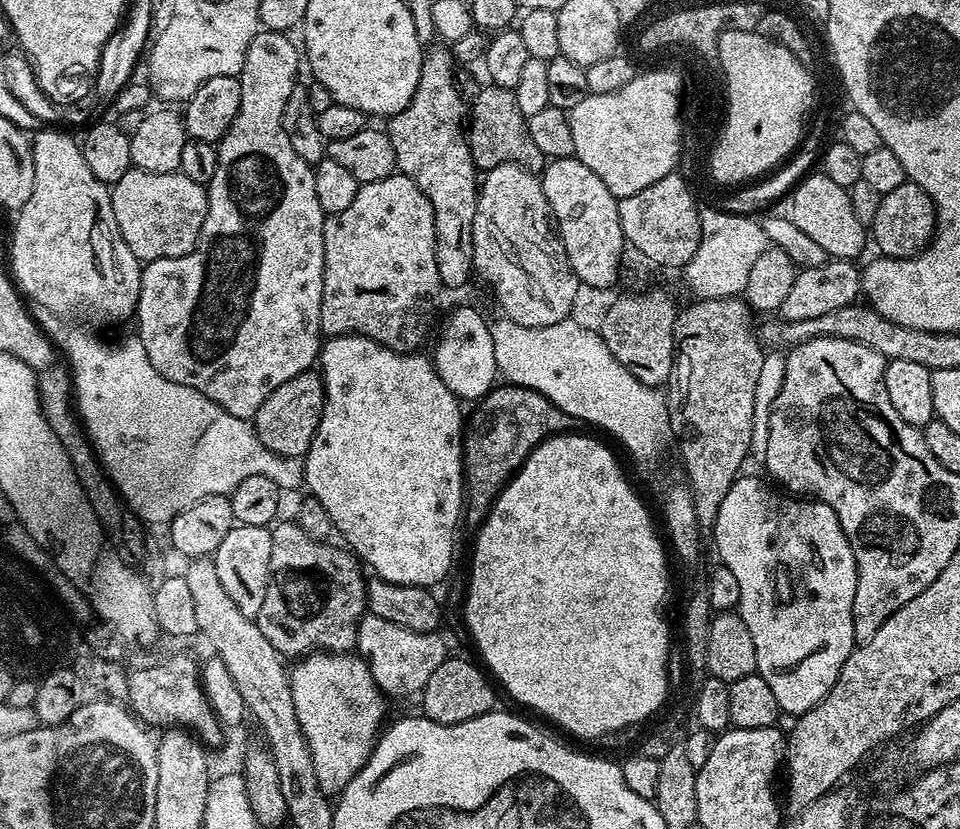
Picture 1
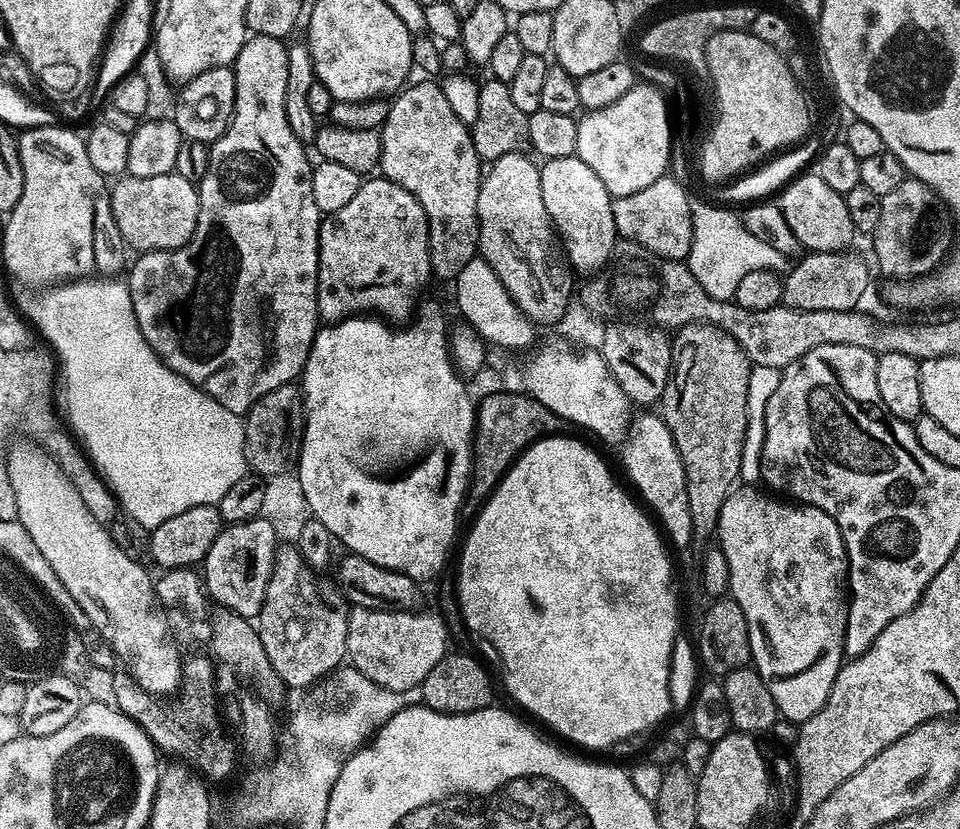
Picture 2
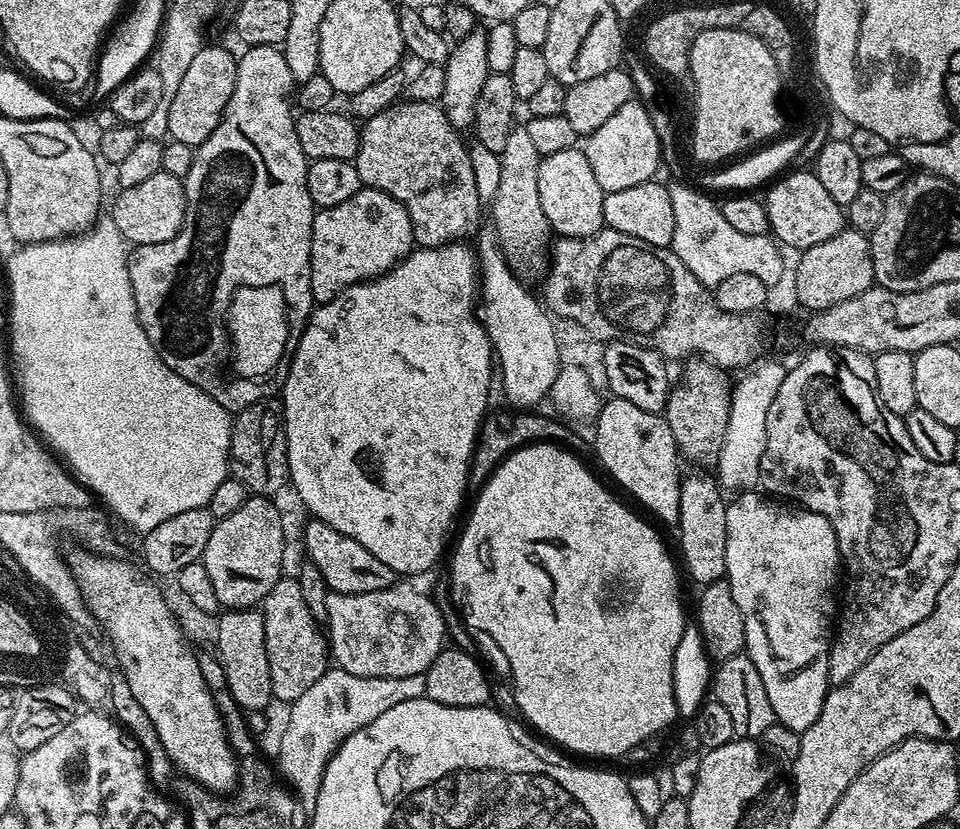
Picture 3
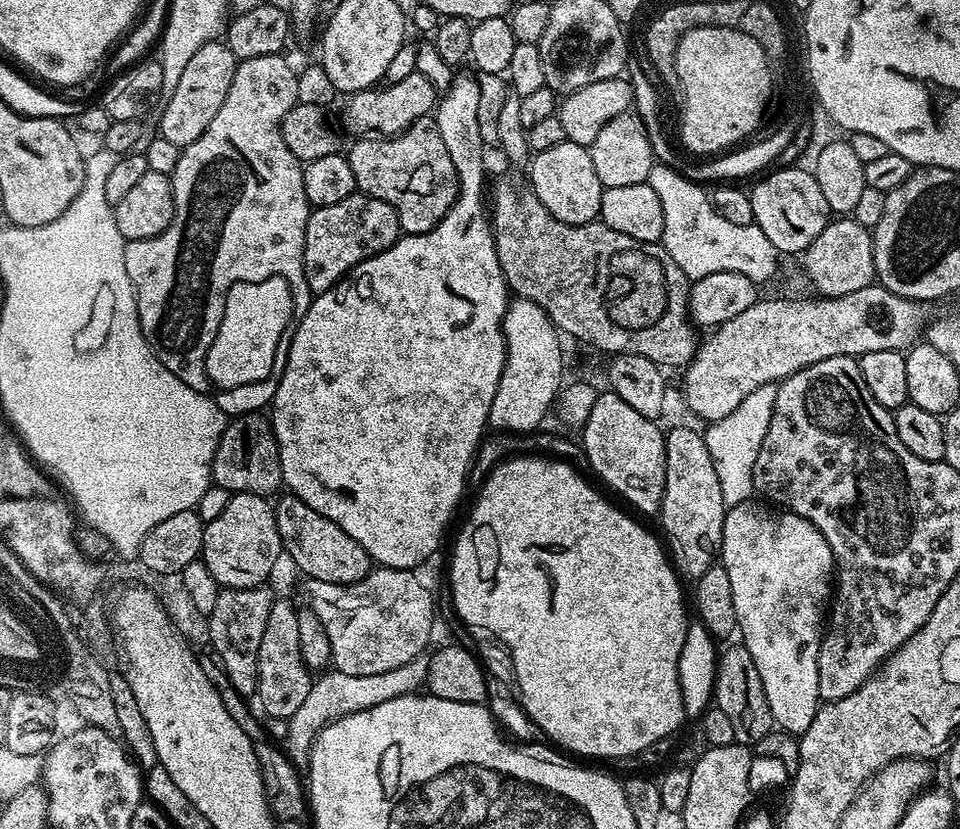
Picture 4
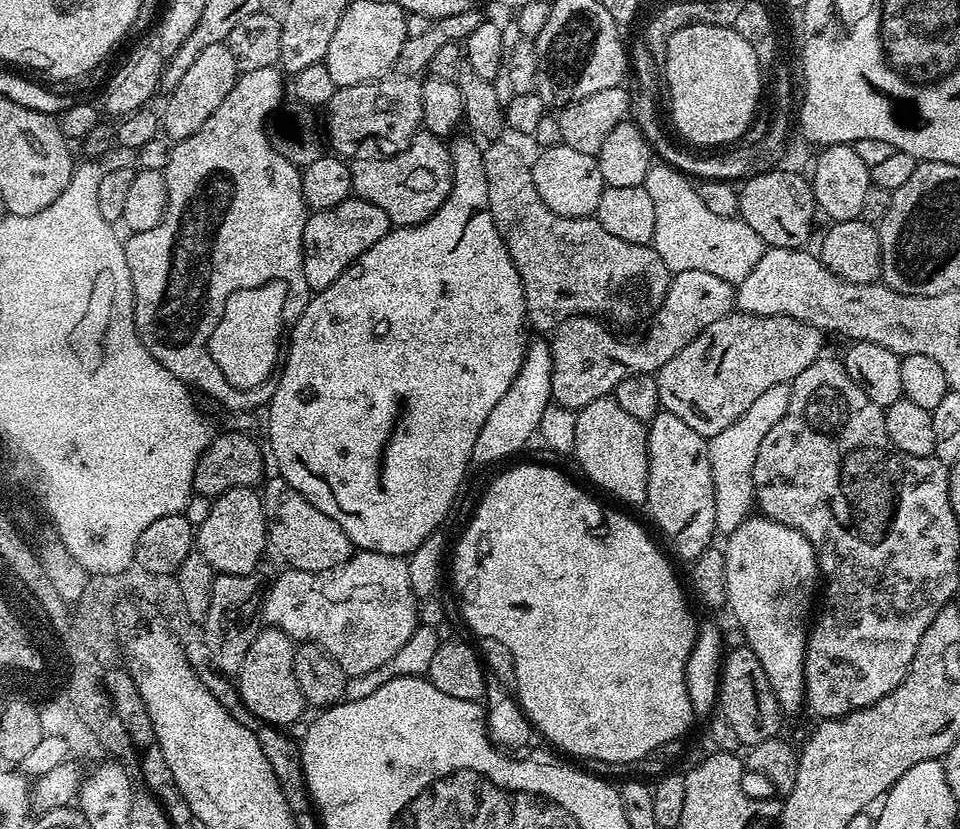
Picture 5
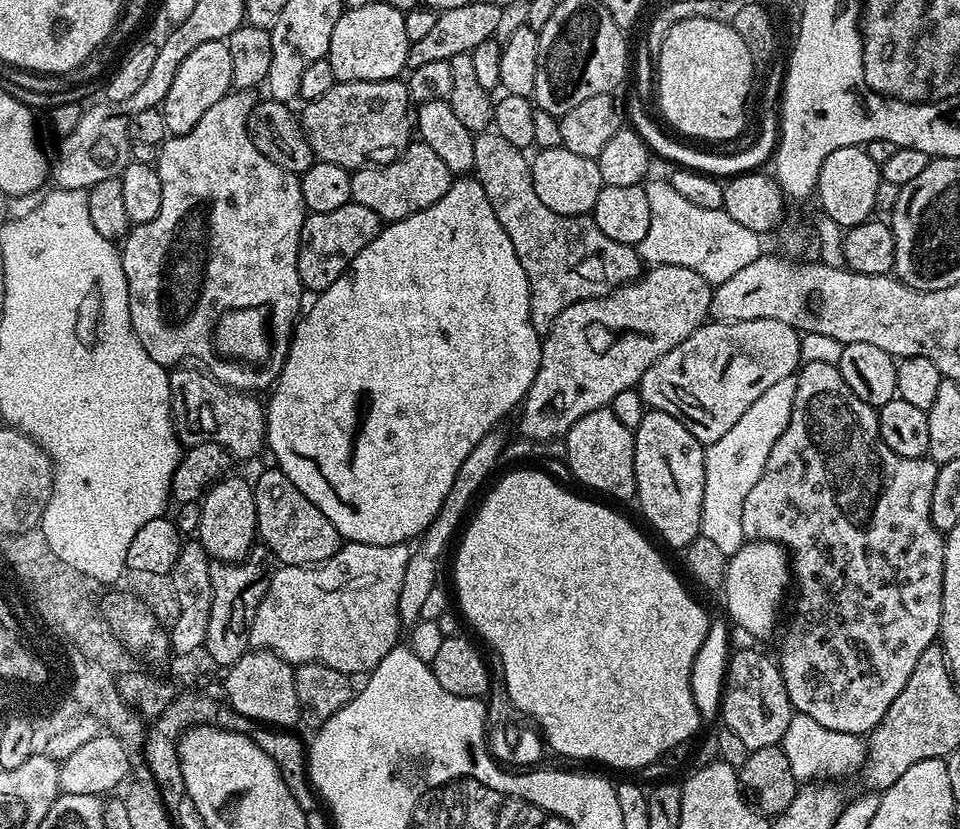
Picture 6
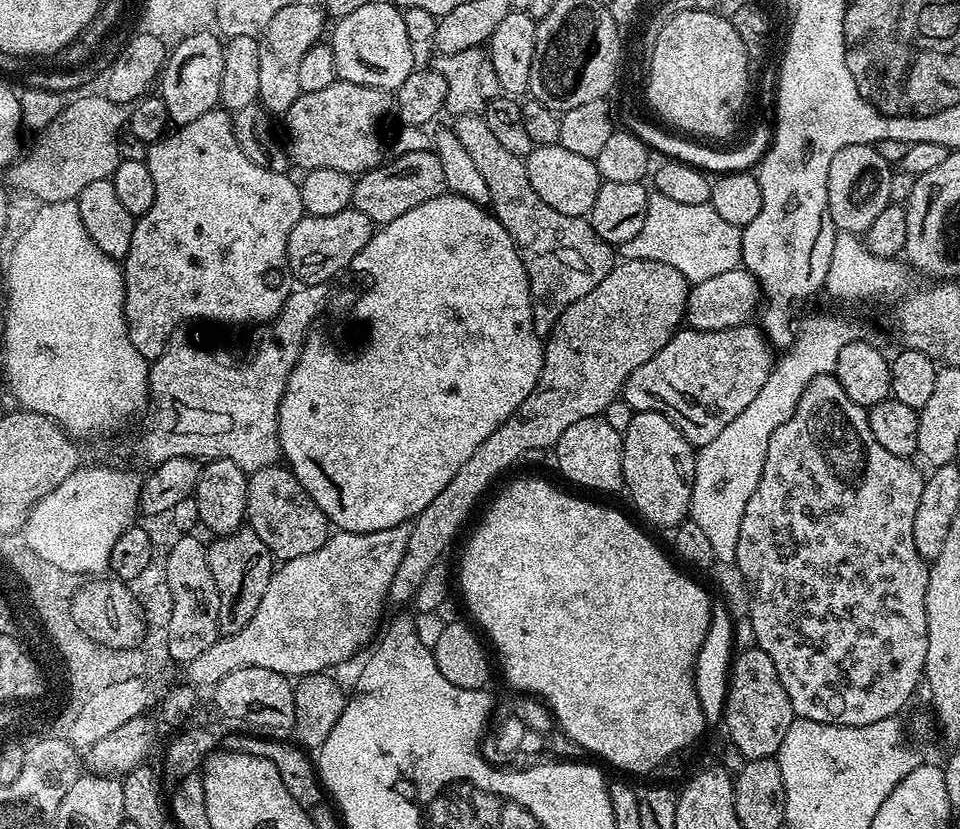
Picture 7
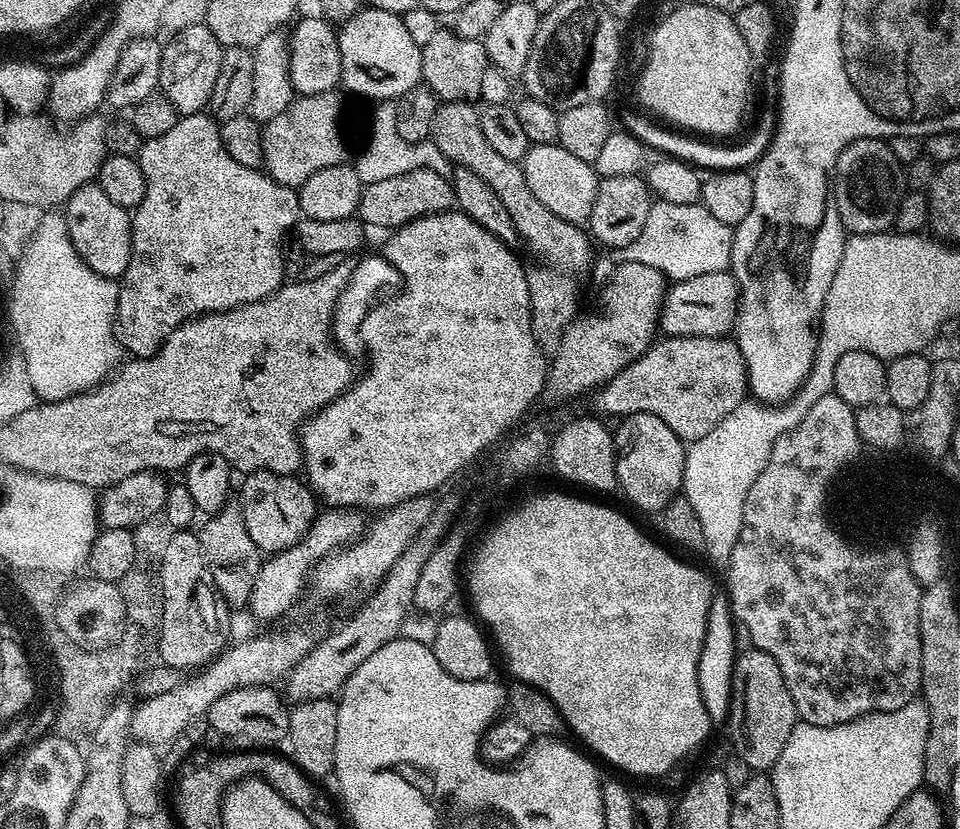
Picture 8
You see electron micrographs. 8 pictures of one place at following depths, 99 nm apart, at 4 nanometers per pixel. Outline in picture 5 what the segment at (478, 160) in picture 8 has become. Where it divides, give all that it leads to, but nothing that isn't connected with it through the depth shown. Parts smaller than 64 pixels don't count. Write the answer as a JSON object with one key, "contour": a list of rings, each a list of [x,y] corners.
{"contour":[[[492,142],[483,149],[486,166],[486,190],[490,194],[490,214],[494,214],[494,226],[503,238],[506,250],[518,270],[518,278],[524,291],[524,307],[529,321],[544,328],[548,320],[559,322],[572,316],[595,316],[605,322],[617,320],[620,324],[632,324],[644,315],[655,313],[668,293],[670,273],[666,262],[658,258],[656,249],[647,244],[622,242],[614,238],[592,216],[563,216],[554,214],[542,202],[538,186],[534,186],[531,163],[520,157],[516,148],[505,142]]]}

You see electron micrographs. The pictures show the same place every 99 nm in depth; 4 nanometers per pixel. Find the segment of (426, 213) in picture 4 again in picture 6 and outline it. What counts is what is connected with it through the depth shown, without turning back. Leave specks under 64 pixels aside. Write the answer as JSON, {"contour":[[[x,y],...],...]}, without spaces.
{"contour":[[[412,142],[397,160],[355,169],[350,182],[351,203],[374,210],[381,221],[401,220],[434,206],[434,202],[446,194],[453,179],[454,173],[448,169],[446,162],[442,162],[442,158],[438,158],[438,154],[434,154],[434,150],[430,150],[430,146],[423,142]]]}

